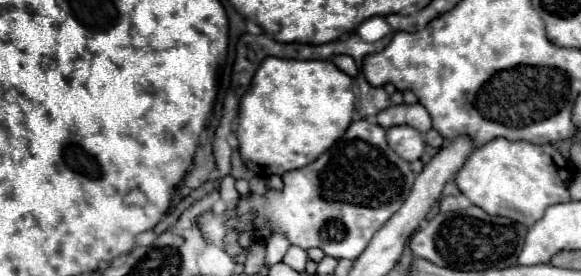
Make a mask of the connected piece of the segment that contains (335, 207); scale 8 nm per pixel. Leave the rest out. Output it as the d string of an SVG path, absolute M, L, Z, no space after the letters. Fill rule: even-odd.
M356 120L350 124L350 128L346 130L346 134L330 148L326 150L316 162L286 172L282 176L284 180L284 190L282 192L274 192L268 190L266 196L258 198L254 194L250 194L250 198L240 198L240 204L236 208L236 218L232 218L228 212L208 212L204 216L200 216L198 226L204 232L206 240L214 246L222 248L222 240L224 234L230 228L238 228L240 232L254 222L254 228L260 226L270 226L272 232L284 232L288 236L288 240L304 250L318 246L324 250L324 254L334 256L334 258L350 258L356 260L364 248L368 246L368 242L372 240L374 232L378 228L384 226L384 222L404 204L404 200L410 194L410 188L414 184L414 172L410 170L410 162L404 162L386 142L386 130L382 126L378 126L376 122L370 120ZM250 210L256 210L256 218L252 220Z

